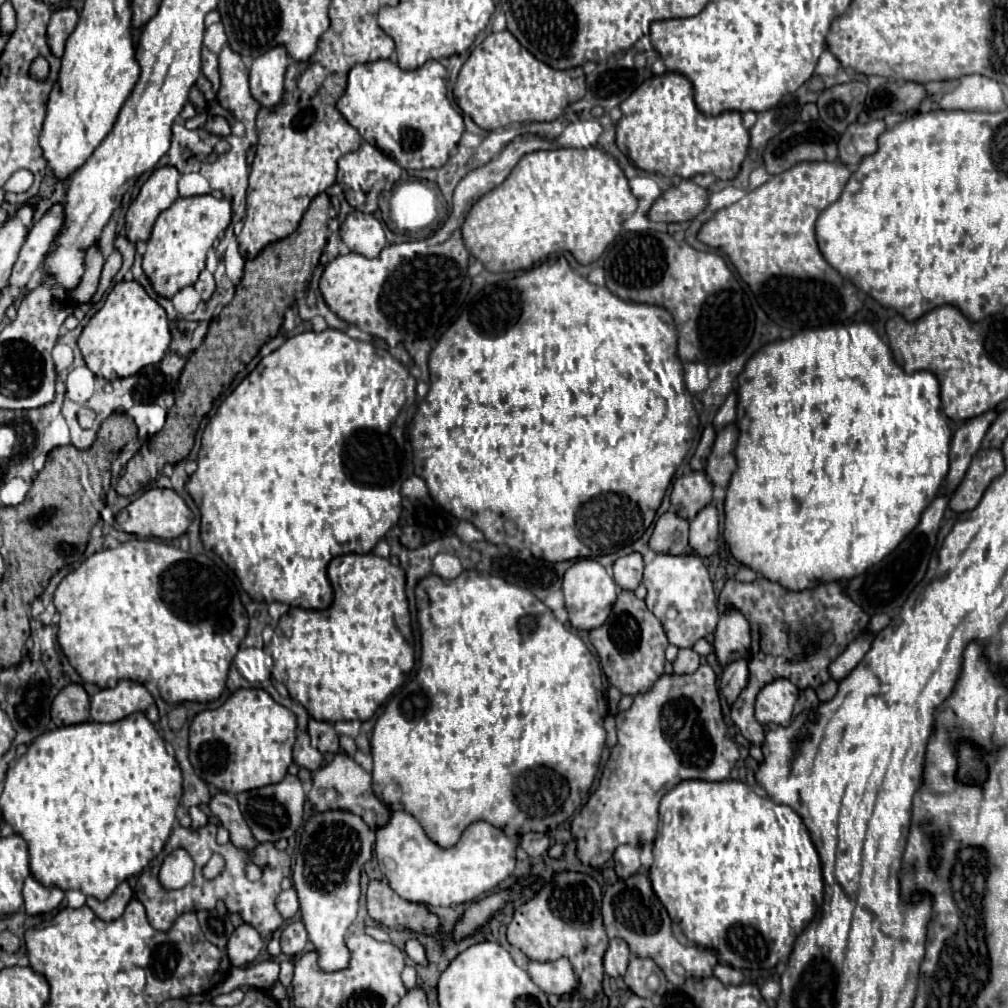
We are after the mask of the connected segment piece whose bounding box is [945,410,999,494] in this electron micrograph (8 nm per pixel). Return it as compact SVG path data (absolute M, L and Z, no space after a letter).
M989 410L983 416L975 416L971 420L967 420L953 436L951 442L951 468L947 474L947 494L951 494L955 490L955 486L959 484L959 480L963 478L963 474L967 472L973 454L979 450L979 444L987 432L987 428L993 424L993 420L997 418L997 410Z

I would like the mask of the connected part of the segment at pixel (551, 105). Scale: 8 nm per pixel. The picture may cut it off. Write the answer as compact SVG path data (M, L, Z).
M509 32L489 34L463 64L455 82L455 100L459 108L483 130L497 130L511 122L551 122L563 116L571 102L585 96L583 68L555 70L539 62Z

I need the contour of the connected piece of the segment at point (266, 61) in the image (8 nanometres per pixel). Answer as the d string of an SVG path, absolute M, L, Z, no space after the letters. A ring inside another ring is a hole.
M275 46L263 56L253 60L249 84L253 98L261 102L261 106L271 108L281 102L287 64L289 64L289 56L285 46Z

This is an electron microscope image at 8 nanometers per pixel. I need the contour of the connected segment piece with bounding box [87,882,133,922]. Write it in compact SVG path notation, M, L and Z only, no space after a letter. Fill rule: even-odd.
M121 882L117 886L117 890L103 902L99 902L97 898L87 898L87 906L105 922L111 922L111 920L117 920L125 906L129 904L129 900L133 898L133 888L129 892L129 882Z

